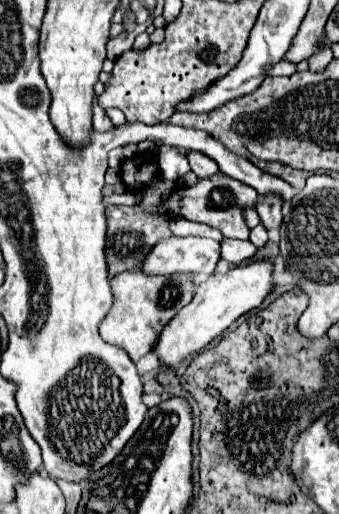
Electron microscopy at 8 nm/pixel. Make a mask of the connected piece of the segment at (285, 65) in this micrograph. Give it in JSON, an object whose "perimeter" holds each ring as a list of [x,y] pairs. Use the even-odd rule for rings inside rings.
{"perimeter":[[[280,60],[278,64],[274,64],[274,68],[270,68],[268,76],[290,76],[294,72],[296,72],[296,64],[286,62],[286,60]]]}

